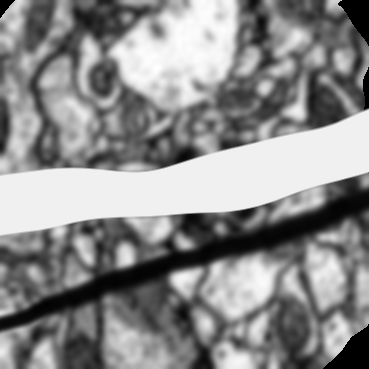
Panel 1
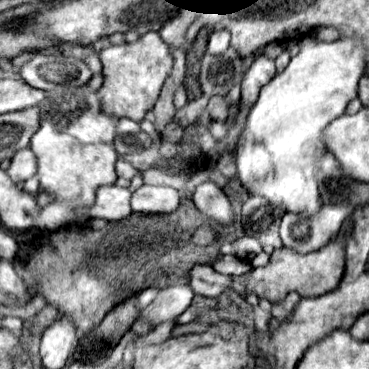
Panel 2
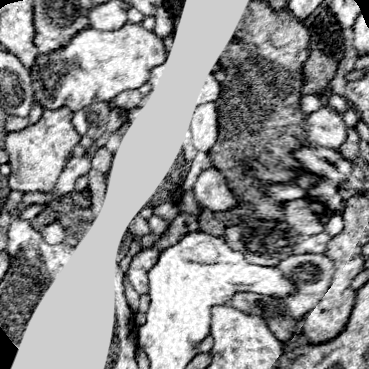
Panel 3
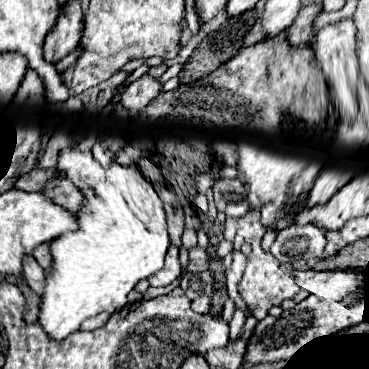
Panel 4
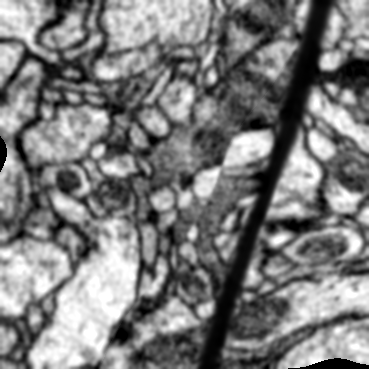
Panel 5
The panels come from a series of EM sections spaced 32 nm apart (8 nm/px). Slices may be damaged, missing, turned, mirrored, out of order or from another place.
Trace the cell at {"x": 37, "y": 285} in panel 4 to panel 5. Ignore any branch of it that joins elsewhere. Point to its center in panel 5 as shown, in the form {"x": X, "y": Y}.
{"x": 36, "y": 318}

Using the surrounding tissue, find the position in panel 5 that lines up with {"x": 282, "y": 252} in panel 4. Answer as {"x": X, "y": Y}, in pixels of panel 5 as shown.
{"x": 303, "y": 254}

